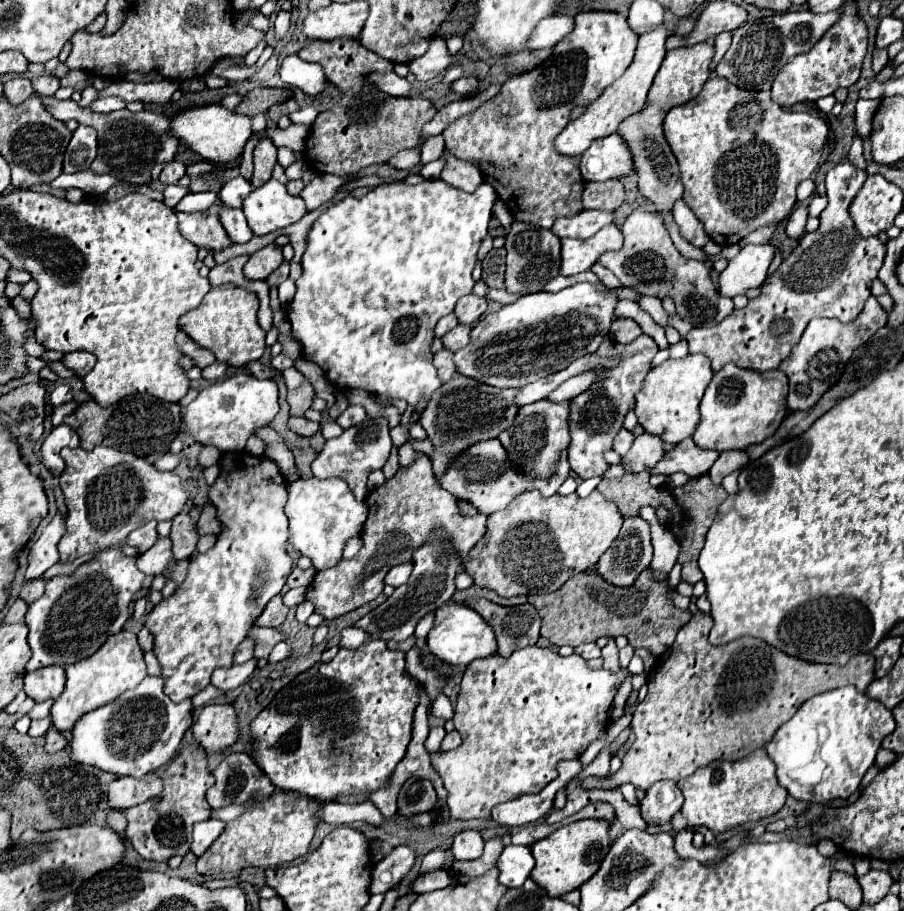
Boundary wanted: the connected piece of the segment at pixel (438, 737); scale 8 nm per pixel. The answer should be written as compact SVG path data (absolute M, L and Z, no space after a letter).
M443 726L431 728L431 732L429 732L427 740L425 740L425 748L427 748L429 752L437 752L445 735L446 732Z

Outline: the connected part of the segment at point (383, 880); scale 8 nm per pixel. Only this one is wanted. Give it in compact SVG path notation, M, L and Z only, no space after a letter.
M397 846L381 862L373 866L373 878L369 882L369 894L385 894L401 882L401 878L411 870L415 862L415 852L409 846Z

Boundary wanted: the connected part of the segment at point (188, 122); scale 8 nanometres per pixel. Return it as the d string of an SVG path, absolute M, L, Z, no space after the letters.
M221 104L185 108L171 118L169 130L173 130L173 136L177 140L181 140L189 150L197 152L203 160L223 162L223 164L241 156L243 146L247 144L247 140L253 132L249 116L237 116L237 114L229 112L227 108L223 108Z

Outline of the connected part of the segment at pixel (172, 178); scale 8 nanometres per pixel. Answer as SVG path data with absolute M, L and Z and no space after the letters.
M173 160L173 162L169 162L169 164L163 168L159 180L161 180L163 184L177 184L183 176L185 176L185 166L183 166L181 162Z

